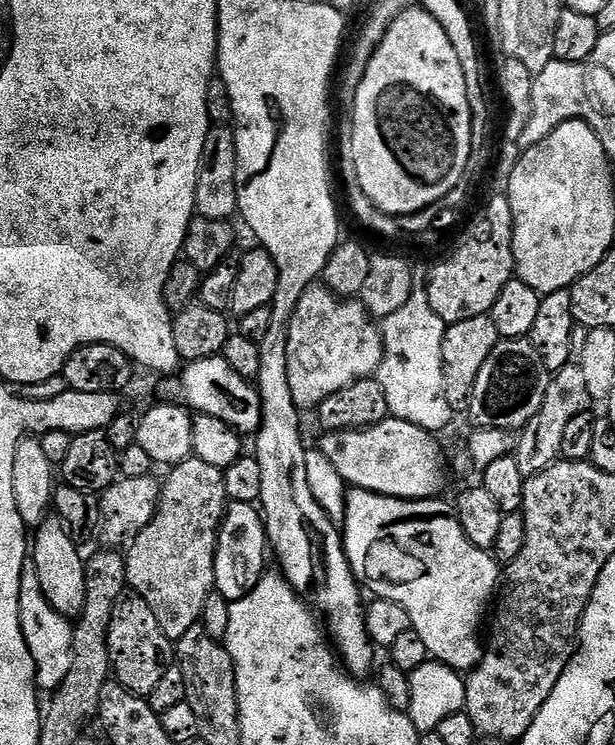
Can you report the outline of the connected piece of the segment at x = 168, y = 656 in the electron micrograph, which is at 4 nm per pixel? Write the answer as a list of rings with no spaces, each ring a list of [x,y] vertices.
[[[124,594],[114,606],[109,628],[109,652],[111,675],[115,683],[121,684],[135,696],[145,698],[154,686],[158,686],[166,670],[174,667],[176,659],[174,642],[162,634],[162,626],[158,626],[154,610],[150,610],[143,598],[135,594]]]

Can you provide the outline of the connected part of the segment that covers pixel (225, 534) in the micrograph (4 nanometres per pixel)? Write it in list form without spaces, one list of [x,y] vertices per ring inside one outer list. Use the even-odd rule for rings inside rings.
[[[231,502],[224,512],[224,520],[220,523],[218,546],[214,560],[215,591],[222,594],[229,602],[238,598],[246,598],[254,586],[266,574],[270,564],[270,545],[268,531],[264,528],[264,517],[256,504]]]

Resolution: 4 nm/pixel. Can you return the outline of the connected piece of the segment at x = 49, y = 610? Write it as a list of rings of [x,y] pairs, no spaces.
[[[31,558],[24,561],[18,594],[18,614],[22,622],[22,638],[26,638],[26,646],[30,646],[30,658],[34,658],[37,689],[41,693],[52,694],[62,686],[63,680],[70,674],[71,663],[74,662],[74,624],[69,617],[58,614],[58,610],[54,610],[50,602],[46,602],[46,594],[42,594],[42,582],[38,582],[38,570]]]

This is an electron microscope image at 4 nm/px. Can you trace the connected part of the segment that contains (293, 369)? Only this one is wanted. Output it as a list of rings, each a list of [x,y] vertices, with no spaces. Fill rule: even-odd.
[[[313,286],[306,290],[306,294],[302,294],[292,315],[292,321],[288,323],[290,391],[293,392],[294,402],[300,409],[319,409],[320,403],[330,398],[330,394],[338,394],[338,390],[346,390],[346,386],[359,380],[375,377],[383,357],[384,335],[380,332],[380,324],[359,299],[341,299],[323,286]]]

